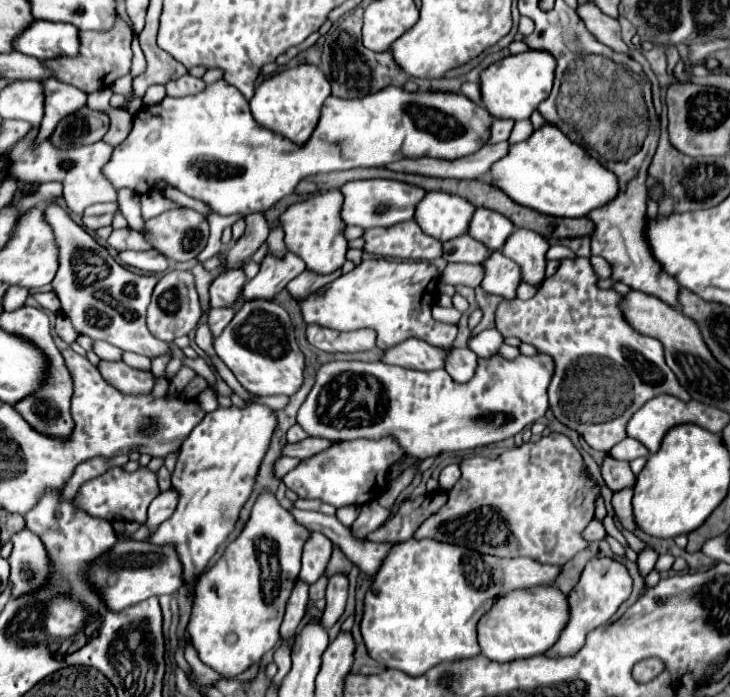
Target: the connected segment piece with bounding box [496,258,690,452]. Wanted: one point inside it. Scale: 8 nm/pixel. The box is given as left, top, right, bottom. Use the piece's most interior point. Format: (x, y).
(605, 370)

